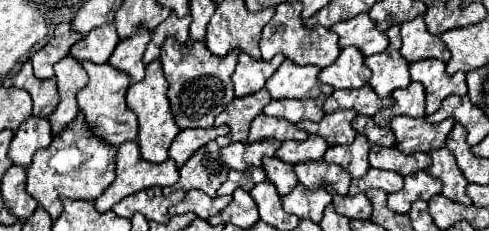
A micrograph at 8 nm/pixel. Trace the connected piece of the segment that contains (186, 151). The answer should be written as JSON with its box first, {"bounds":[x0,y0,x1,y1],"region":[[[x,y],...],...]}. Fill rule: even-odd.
{"bounds":[170,126,230,166],"region":[[[210,126],[210,128],[186,128],[182,130],[172,146],[170,146],[170,158],[176,160],[176,166],[184,166],[184,162],[202,146],[206,146],[210,140],[216,140],[218,136],[230,134],[228,126]]]}

